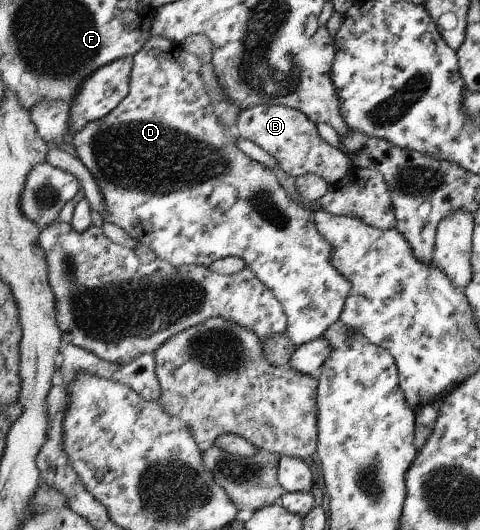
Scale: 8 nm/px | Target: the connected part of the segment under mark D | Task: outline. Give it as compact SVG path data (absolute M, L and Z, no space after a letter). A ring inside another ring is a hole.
M153 36L150 42L135 56L132 88L128 98L106 118L92 122L80 134L72 138L79 157L96 177L104 196L106 196L106 210L98 216L100 216L102 223L114 223L125 228L135 239L146 243L153 249L158 258L167 260L177 267L192 266L192 262L209 267L217 260L228 256L242 257L245 266L248 266L256 274L256 278L260 278L260 282L264 282L264 286L268 286L268 290L272 290L276 298L283 304L288 318L287 337L297 346L304 345L308 341L322 336L334 322L342 317L348 294L351 294L352 283L348 278L344 278L344 275L340 274L340 271L336 270L332 264L332 246L324 238L324 235L320 234L315 223L315 214L298 204L298 201L302 201L299 197L295 200L288 196L288 192L280 186L276 174L271 169L267 169L263 164L248 158L248 155L236 146L236 138L233 134L228 134L230 128L224 128L224 122L216 114L212 96L210 96L206 82L202 78L202 66L204 66L202 60L196 54L186 50L183 42L174 42L174 40L168 40L164 36ZM220 188L224 188L224 212L220 208L212 206L212 202L210 202L210 196L214 192L218 192Z

